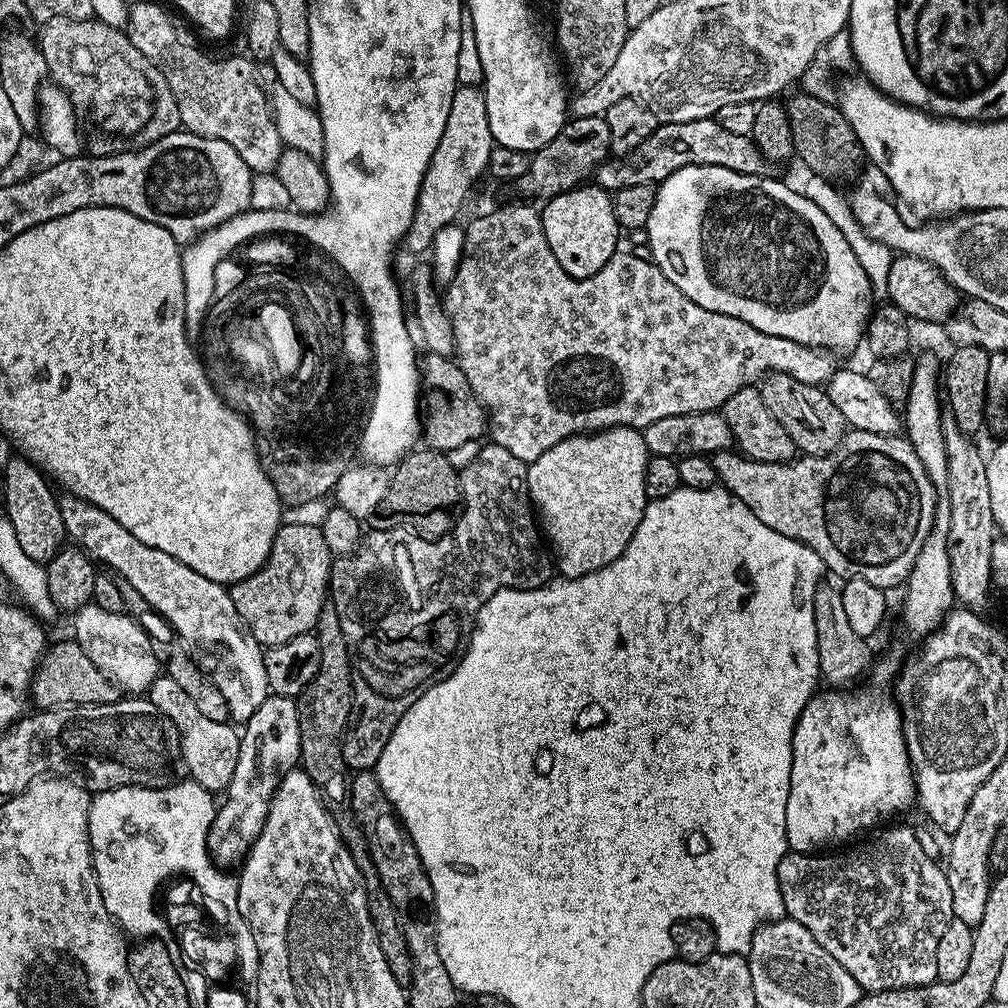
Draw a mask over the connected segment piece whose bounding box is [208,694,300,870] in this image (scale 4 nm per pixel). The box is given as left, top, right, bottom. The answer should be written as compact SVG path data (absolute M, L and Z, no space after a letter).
M269 694L266 702L243 725L238 750L238 766L216 817L208 831L208 853L216 867L232 870L243 864L268 817L270 802L282 778L300 764L300 723L296 700Z

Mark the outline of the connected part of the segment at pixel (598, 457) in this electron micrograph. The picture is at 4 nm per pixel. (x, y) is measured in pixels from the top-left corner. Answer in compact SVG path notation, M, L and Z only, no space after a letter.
M605 428L602 432L566 438L558 442L558 446L550 446L542 458L528 464L528 499L532 501L539 527L550 545L555 571L561 577L577 580L602 570L624 553L638 530L649 501L646 494L648 457L641 429Z

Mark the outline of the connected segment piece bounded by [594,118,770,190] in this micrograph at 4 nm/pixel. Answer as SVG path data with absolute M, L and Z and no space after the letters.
M715 118L660 124L652 131L650 138L646 138L633 152L616 159L620 161L615 159L609 158L595 169L594 180L599 187L615 190L643 184L658 186L666 178L670 178L674 170L686 166L722 166L726 170L751 176L767 176L770 172L769 157L761 152L751 135L739 136L723 129Z

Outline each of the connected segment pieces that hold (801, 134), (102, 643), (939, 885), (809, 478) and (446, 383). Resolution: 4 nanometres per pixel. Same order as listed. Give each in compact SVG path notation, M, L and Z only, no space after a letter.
M803 92L796 93L785 103L787 118L790 122L792 147L795 155L809 169L813 176L821 176L823 180L839 182L852 175L862 161L862 149L856 140L850 122L840 112L835 103L818 100Z
M95 602L87 604L75 613L74 620L76 620L74 639L82 646L82 650L86 650L90 662L94 662L94 666L98 666L98 670L102 670L115 681L125 693L147 693L157 676L161 675L162 660L160 664L159 658L156 657L157 649L139 622L124 612L110 614L110 610L102 610L102 606L98 606Z
M888 828L881 836L849 852L828 855L832 854L790 850L776 864L785 915L806 926L815 941L846 968L865 993L924 988L936 983L939 939L954 917L948 873L928 857L923 842L908 828Z
M854 428L845 431L844 436L838 442L838 446L834 450L827 452L825 456L801 455L791 462L771 464L770 462L752 460L736 450L725 450L715 453L714 463L719 487L725 488L731 496L738 498L738 502L746 502L746 506L752 511L754 518L759 518L761 522L766 522L766 526L770 526L770 530L778 530L778 534L782 534L786 538L794 538L798 542L810 546L814 550L814 554L818 554L818 558L824 563L825 569L831 575L839 576L844 580L863 578L865 582L871 582L874 586L885 590L891 590L891 588L896 587L899 589L907 581L908 575L912 573L914 562L932 532L938 493L924 469L922 458L918 458L914 446L900 434L883 436L877 432L867 432L866 430Z
M427 353L421 361L422 402L426 411L422 416L422 438L431 451L452 453L487 431L487 412L472 395L472 390L459 364L451 357Z

